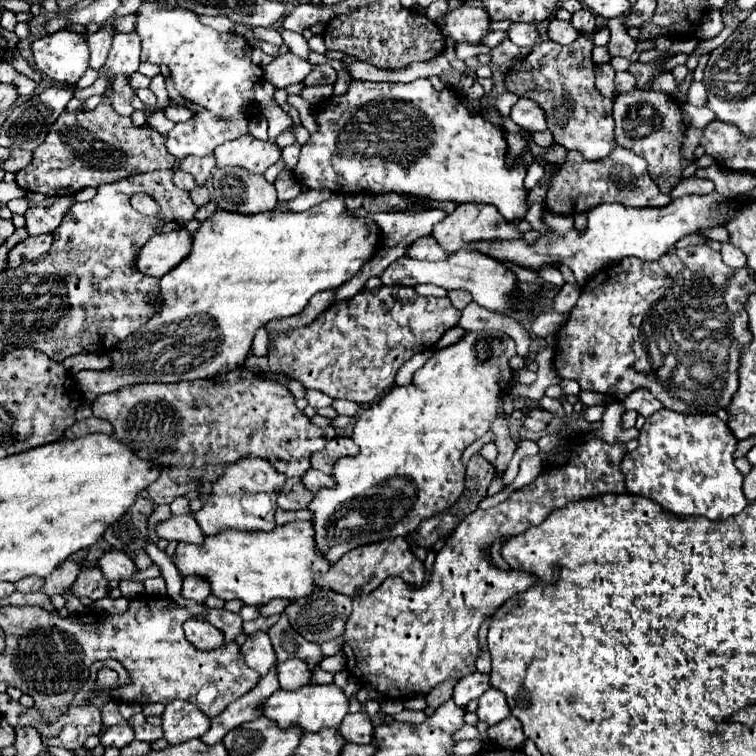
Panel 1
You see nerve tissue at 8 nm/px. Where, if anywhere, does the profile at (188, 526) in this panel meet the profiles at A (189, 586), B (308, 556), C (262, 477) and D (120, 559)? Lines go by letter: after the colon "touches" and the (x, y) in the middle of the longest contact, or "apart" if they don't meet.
A: apart
B: touches (193, 543)
C: touches (199, 526)
D: apart

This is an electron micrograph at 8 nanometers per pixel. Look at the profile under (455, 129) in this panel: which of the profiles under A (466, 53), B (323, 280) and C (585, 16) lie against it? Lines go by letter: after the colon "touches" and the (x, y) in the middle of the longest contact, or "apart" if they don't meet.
A: apart
B: touches (339, 193)
C: apart

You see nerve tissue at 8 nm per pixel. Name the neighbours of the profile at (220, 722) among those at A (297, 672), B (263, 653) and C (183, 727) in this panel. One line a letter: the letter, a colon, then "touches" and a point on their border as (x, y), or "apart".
A: touches (277, 677)
B: touches (269, 670)
C: touches (208, 729)

